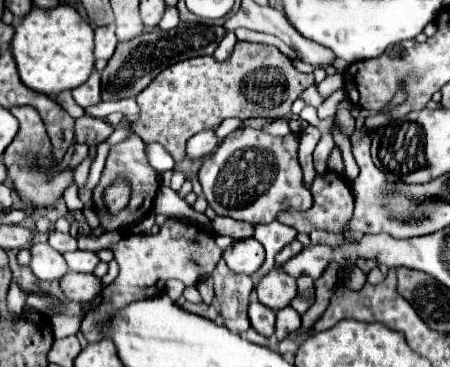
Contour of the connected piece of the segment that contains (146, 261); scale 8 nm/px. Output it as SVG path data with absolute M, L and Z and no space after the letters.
M167 219L155 235L127 235L119 243L111 245L111 249L115 253L115 261L119 263L119 275L103 289L101 295L105 301L101 307L91 311L81 323L81 331L87 341L103 339L103 335L95 329L95 323L105 321L113 311L129 305L131 301L161 295L169 279L181 279L187 287L197 285L199 279L211 275L217 261L221 259L221 249L215 245L215 237L211 233L175 219Z

